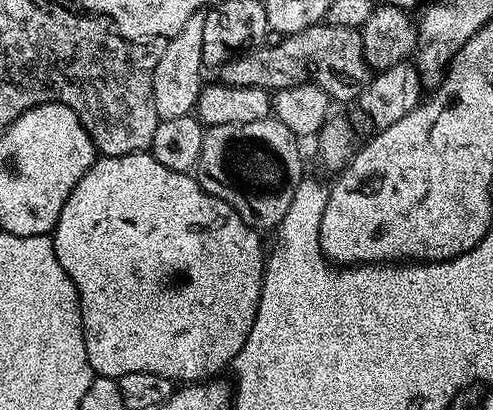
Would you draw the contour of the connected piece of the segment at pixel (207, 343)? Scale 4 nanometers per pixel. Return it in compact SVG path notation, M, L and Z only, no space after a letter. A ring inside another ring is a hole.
M152 152L132 153L122 157L101 157L85 172L83 179L75 183L63 211L59 211L57 226L51 238L59 267L67 271L71 283L75 283L81 304L81 326L87 347L87 359L98 377L131 375L134 371L151 371L151 375L163 375L174 383L196 383L216 378L220 369L228 370L239 355L251 323L255 323L255 311L259 307L261 279L265 272L266 254L261 253L261 241L256 232L223 199L211 195L197 182L196 176L171 171L154 159Z

